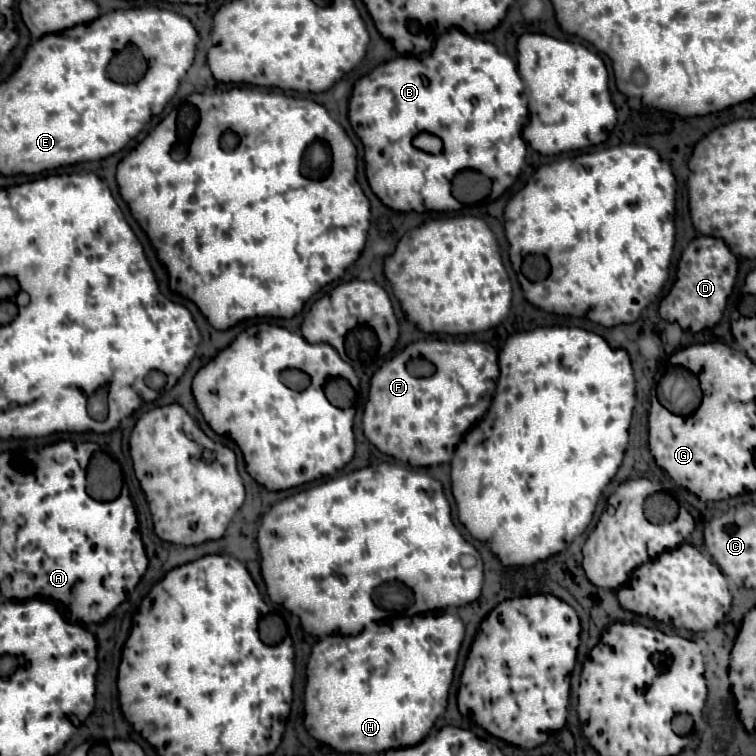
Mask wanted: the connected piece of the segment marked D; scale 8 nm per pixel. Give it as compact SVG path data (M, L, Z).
M712 236L694 238L682 252L682 258L678 262L676 282L670 294L660 302L660 316L666 322L676 322L680 324L682 330L692 330L692 332L716 326L718 320L722 318L728 296L732 294L736 274L738 274L738 258L728 250L722 238L712 238Z

